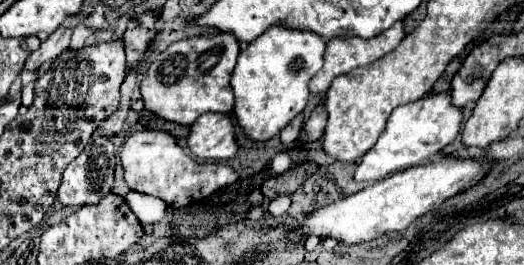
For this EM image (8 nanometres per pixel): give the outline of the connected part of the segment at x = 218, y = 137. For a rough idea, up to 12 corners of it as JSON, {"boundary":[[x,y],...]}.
{"boundary":[[201,114],[187,142],[193,156],[229,160],[241,152],[231,114]]}

